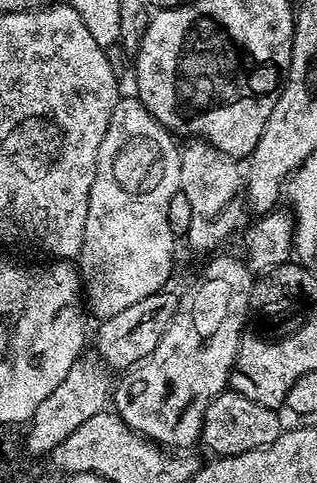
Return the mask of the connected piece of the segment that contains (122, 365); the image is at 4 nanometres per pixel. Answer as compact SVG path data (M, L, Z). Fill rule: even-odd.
M161 290L152 296L146 296L143 300L136 301L131 307L124 308L123 312L118 312L116 316L103 319L99 323L96 348L100 352L106 352L105 365L109 369L127 370L136 363L145 361L155 350L156 344L165 339L164 334L172 318L177 310L180 310L179 295L168 291Z

